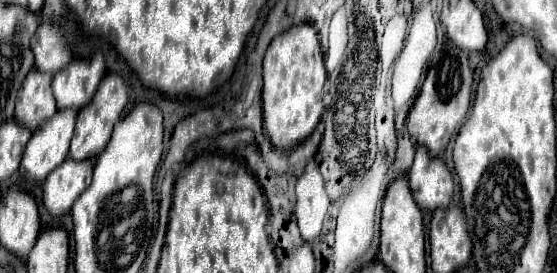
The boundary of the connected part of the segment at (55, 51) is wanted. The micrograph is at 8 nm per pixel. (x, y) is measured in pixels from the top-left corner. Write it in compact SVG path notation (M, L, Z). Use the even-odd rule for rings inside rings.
M41 23L31 39L31 49L35 55L35 67L39 71L57 73L71 61L71 51L67 37L61 29Z

